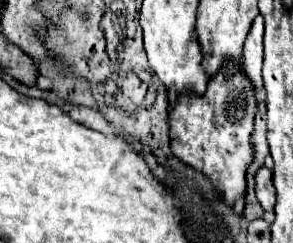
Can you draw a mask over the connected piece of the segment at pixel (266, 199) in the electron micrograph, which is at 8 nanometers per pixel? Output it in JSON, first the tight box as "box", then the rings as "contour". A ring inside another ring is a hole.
{"box":[255,166,275,210],"contour":[[[261,166],[255,172],[255,194],[261,202],[263,210],[273,210],[275,206],[275,188],[271,182],[271,170],[267,166]]]}

